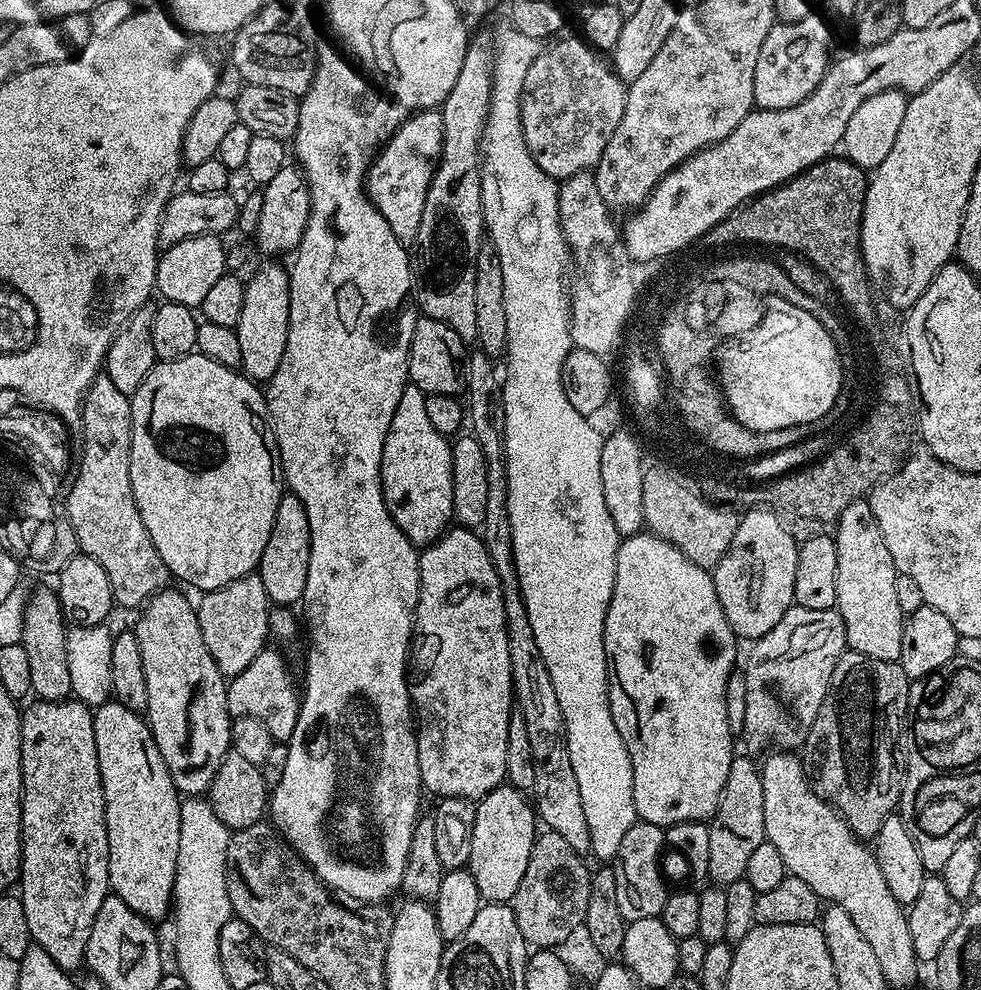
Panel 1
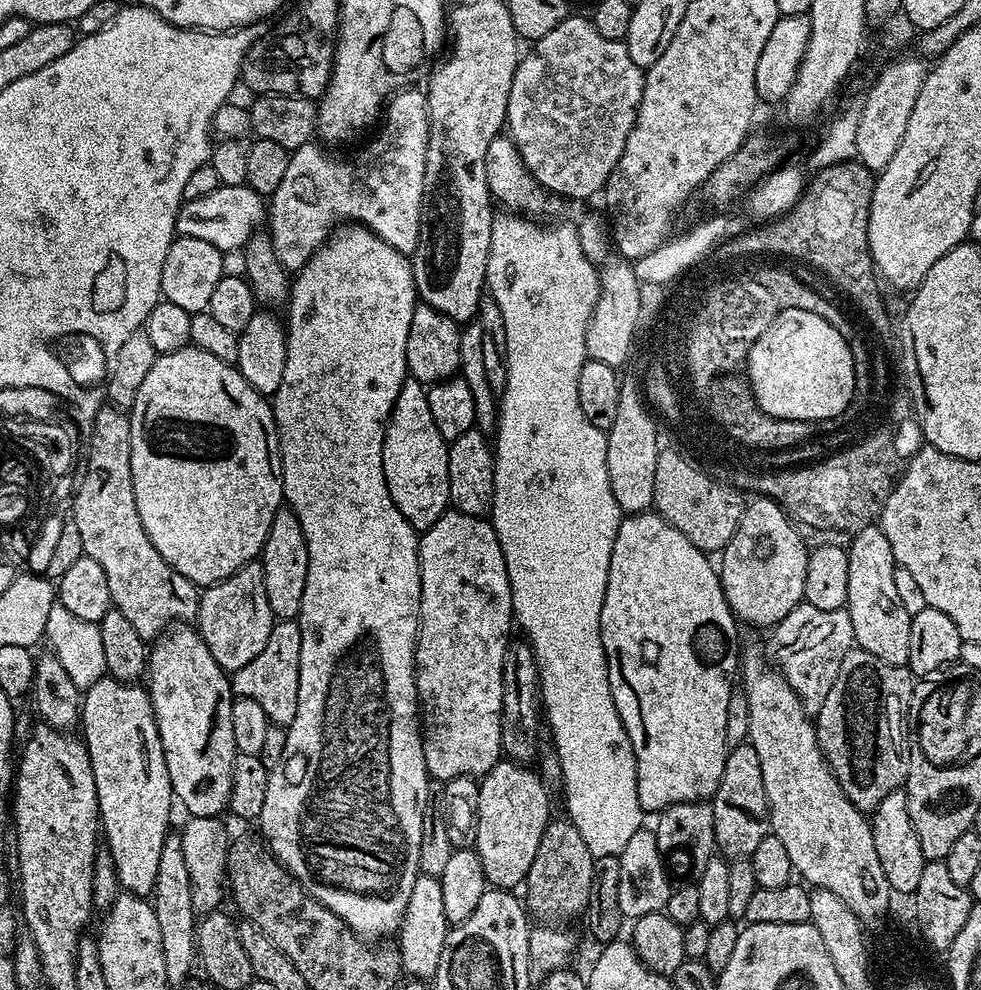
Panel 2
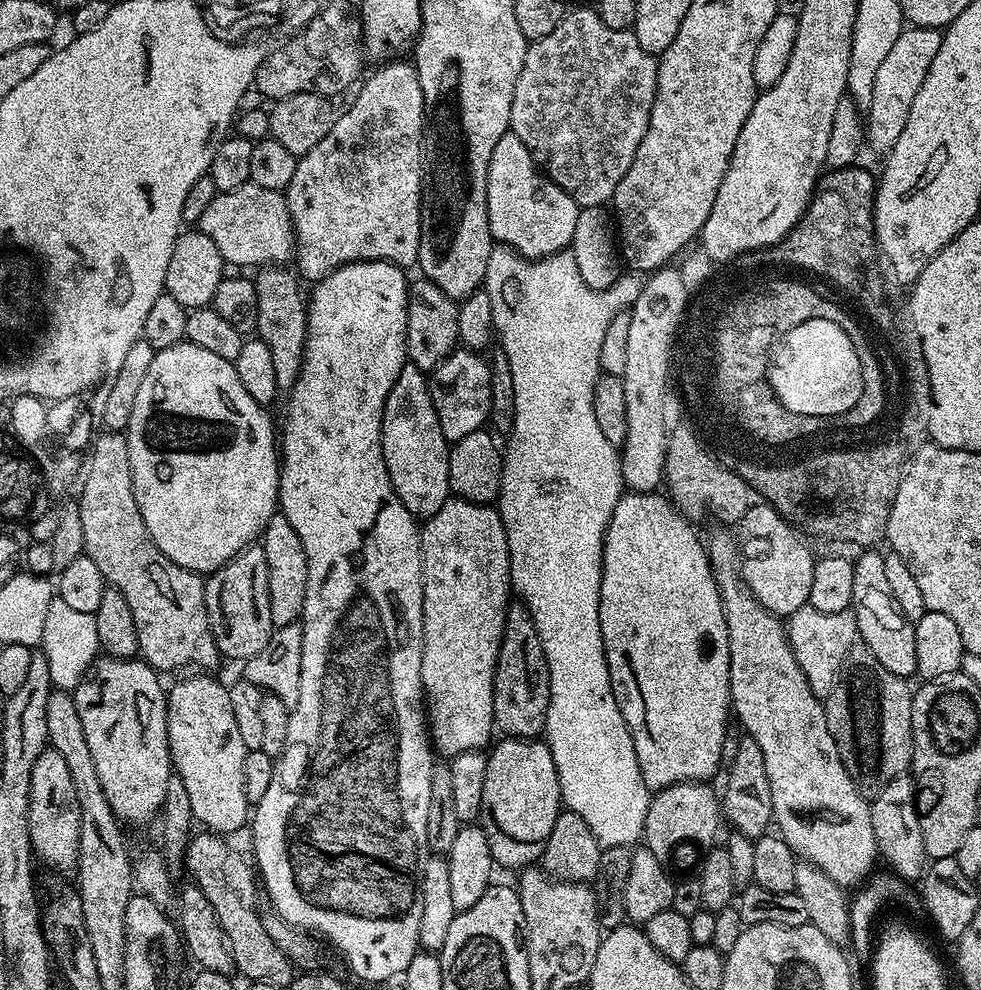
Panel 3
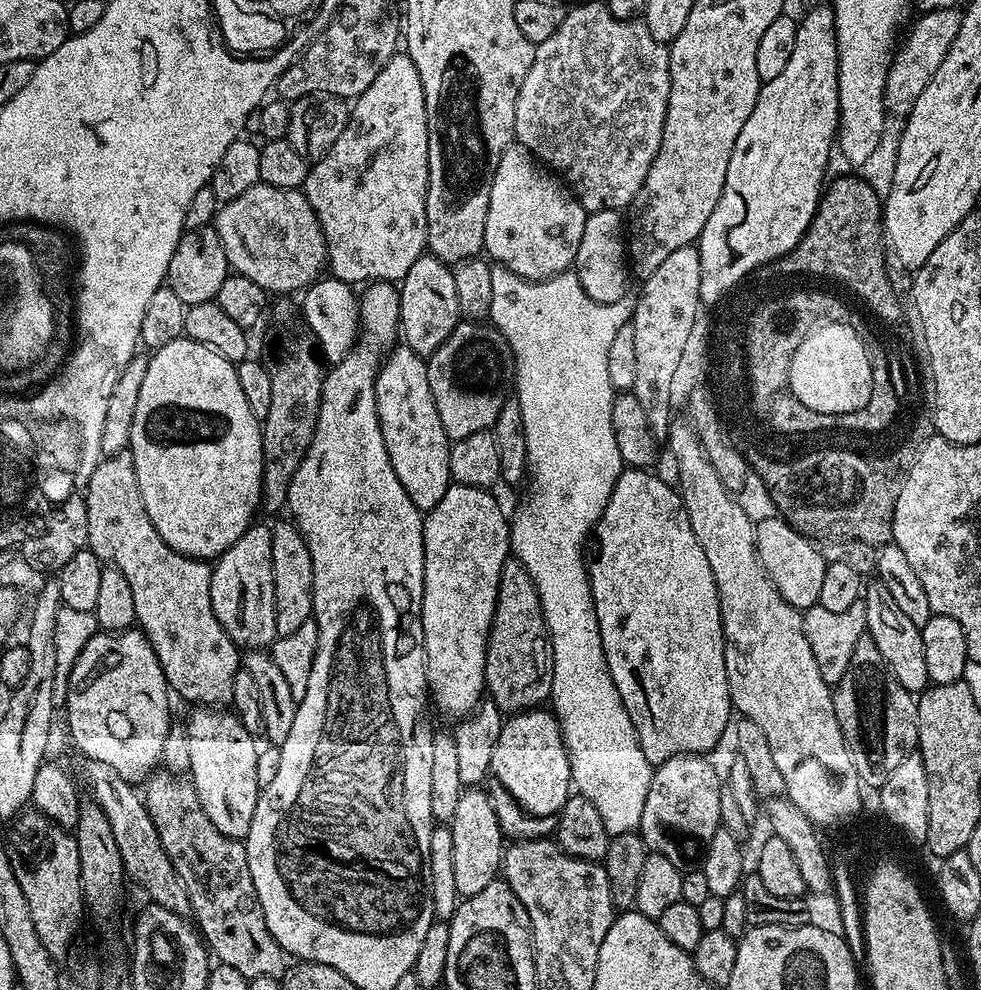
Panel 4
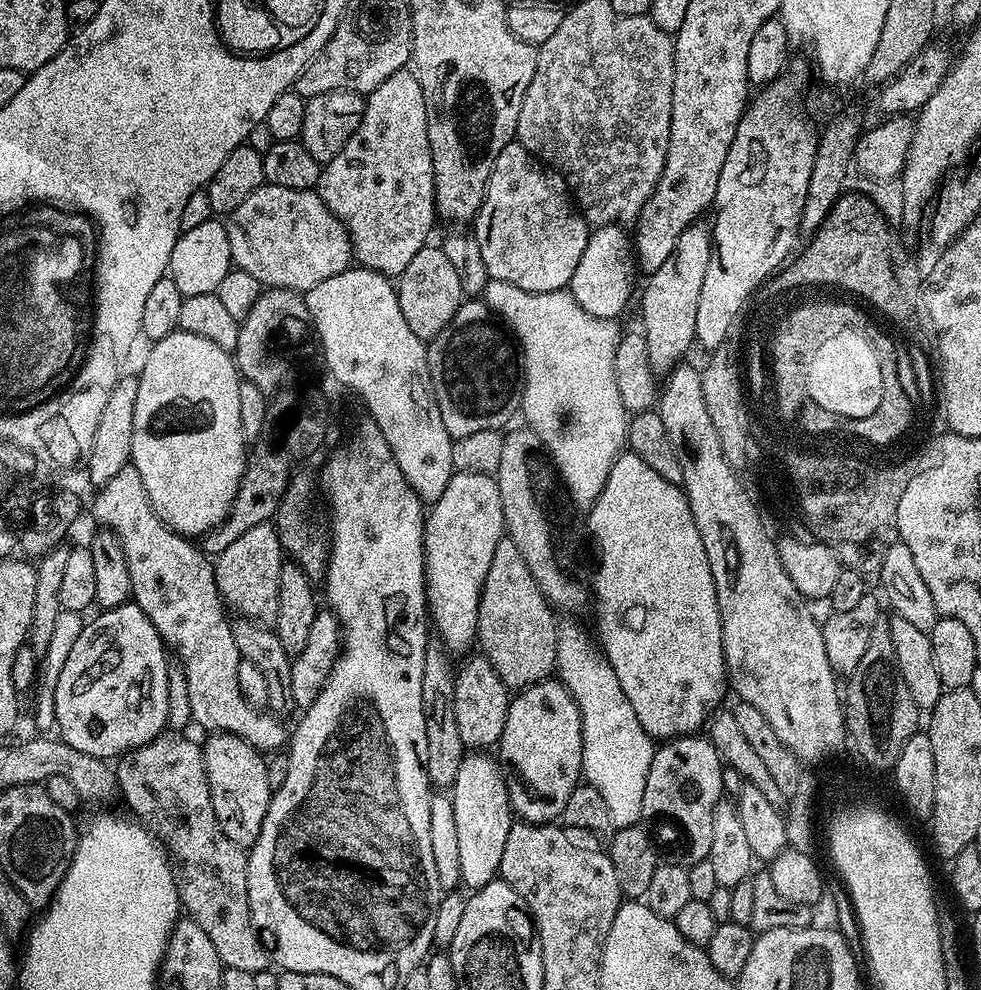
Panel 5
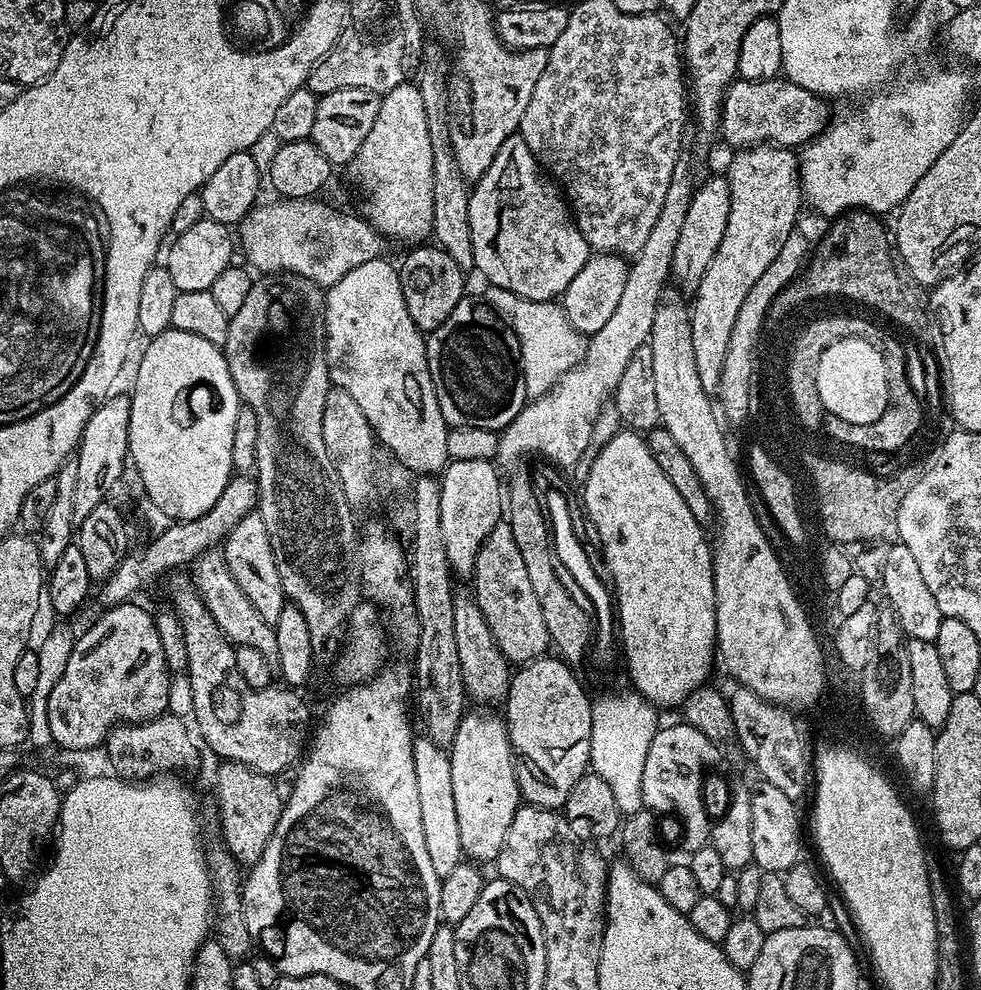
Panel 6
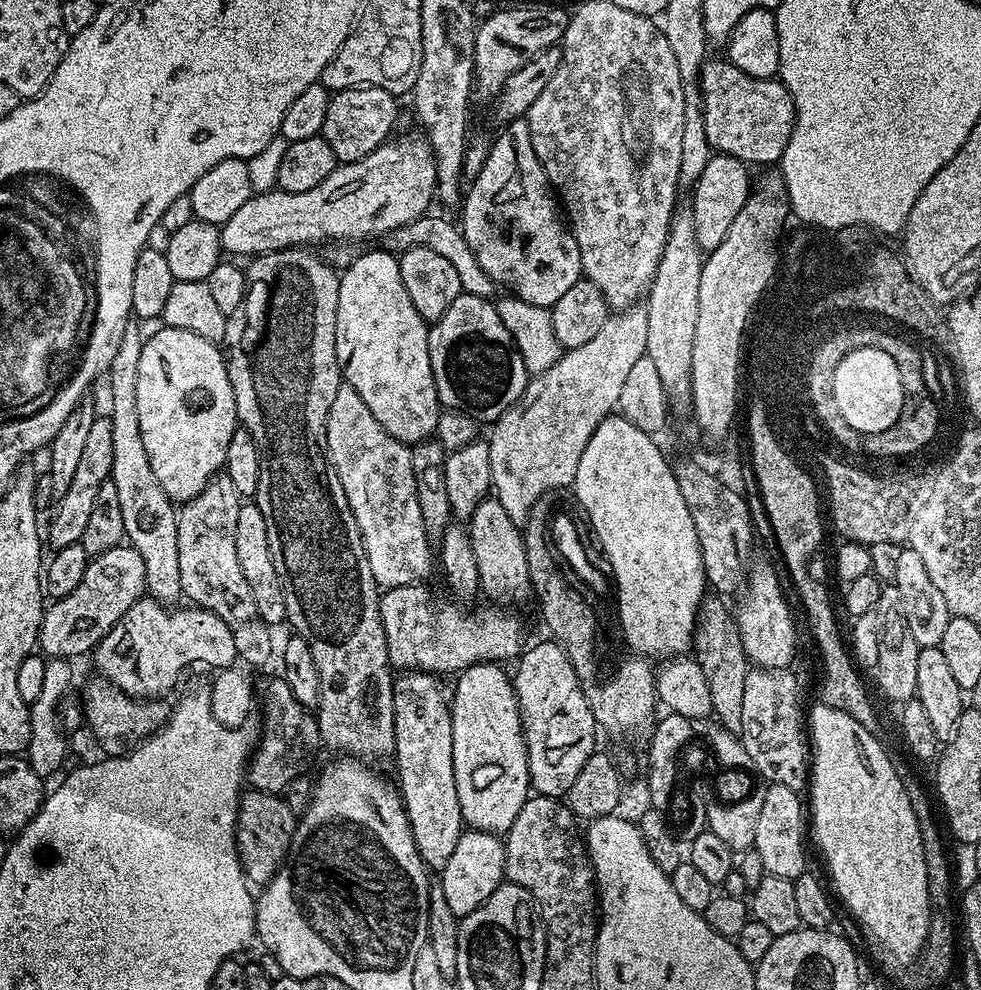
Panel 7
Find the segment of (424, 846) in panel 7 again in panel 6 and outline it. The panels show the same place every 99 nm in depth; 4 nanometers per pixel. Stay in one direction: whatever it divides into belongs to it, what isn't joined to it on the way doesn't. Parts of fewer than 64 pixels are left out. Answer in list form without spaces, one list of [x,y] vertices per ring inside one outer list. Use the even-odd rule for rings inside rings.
[[[427,738],[417,739],[414,743],[414,778],[418,778],[418,799],[422,810],[422,831],[426,838],[426,850],[430,854],[430,863],[434,865],[434,874],[444,877],[454,871],[464,859],[462,837],[458,831],[458,809],[454,806],[454,782],[450,782],[450,755]]]

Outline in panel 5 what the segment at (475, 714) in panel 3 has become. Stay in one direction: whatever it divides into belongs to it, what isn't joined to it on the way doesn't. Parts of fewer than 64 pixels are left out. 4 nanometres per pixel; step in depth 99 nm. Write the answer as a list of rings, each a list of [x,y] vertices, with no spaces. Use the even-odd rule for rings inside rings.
[[[453,471],[450,482],[446,482],[442,498],[438,498],[427,509],[424,521],[424,582],[428,611],[435,635],[449,653],[467,653],[467,648],[477,643],[476,627],[482,586],[490,570],[490,558],[494,558],[494,550],[498,550],[498,542],[505,539],[505,536],[502,497],[498,494],[495,476]]]

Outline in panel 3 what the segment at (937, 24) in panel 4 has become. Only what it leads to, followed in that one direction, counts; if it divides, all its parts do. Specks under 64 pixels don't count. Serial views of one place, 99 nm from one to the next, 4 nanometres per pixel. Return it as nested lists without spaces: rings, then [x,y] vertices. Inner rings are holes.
[[[908,26],[897,36],[896,43],[888,47],[889,53],[875,75],[872,97],[866,104],[866,140],[880,154],[887,154],[894,142],[898,142],[906,127],[906,118],[910,118],[910,106],[914,106],[922,82],[926,82],[930,62],[934,62],[934,54],[938,54],[938,46],[942,46],[941,29]]]

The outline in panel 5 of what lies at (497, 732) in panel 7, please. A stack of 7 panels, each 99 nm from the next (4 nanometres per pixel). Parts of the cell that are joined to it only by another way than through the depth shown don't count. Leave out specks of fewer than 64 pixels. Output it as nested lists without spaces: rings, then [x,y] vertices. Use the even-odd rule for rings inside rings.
[[[488,754],[465,755],[458,778],[450,789],[454,822],[458,826],[458,851],[462,865],[460,879],[468,890],[481,888],[497,879],[506,834],[510,834],[514,823],[512,803],[501,765],[493,757],[492,760]]]

